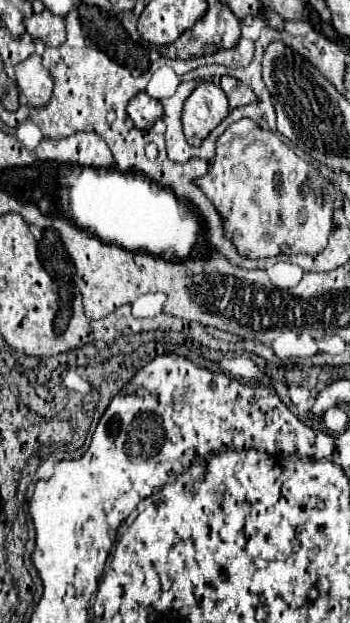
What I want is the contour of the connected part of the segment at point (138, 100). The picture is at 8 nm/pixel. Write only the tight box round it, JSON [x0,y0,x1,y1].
[127,92,163,128]

